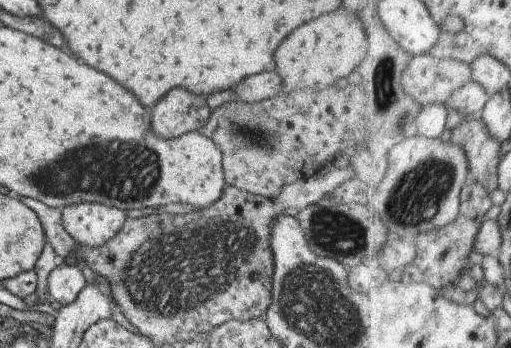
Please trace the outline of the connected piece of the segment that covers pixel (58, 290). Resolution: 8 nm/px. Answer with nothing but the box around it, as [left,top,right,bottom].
[47,262,85,307]

